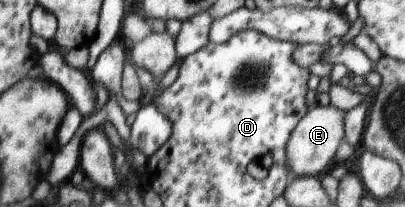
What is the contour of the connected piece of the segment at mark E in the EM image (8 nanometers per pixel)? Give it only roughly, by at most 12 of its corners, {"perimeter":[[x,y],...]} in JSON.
{"perimeter":[[312,106],[290,134],[291,177],[320,176],[346,113]]}

